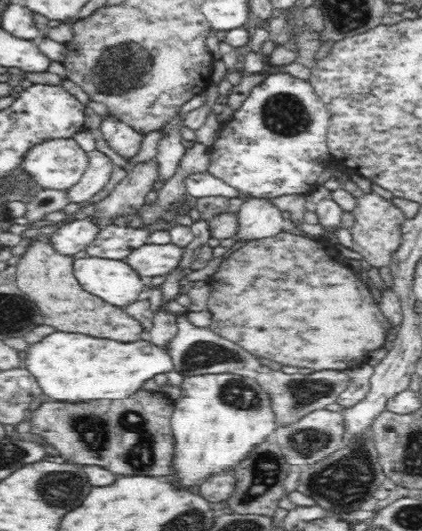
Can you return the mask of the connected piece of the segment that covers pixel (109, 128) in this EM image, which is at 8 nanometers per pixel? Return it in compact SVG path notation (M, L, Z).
M109 112L101 116L99 134L116 150L123 158L131 158L139 152L141 139L144 137L140 132L133 130L128 124L120 121Z

